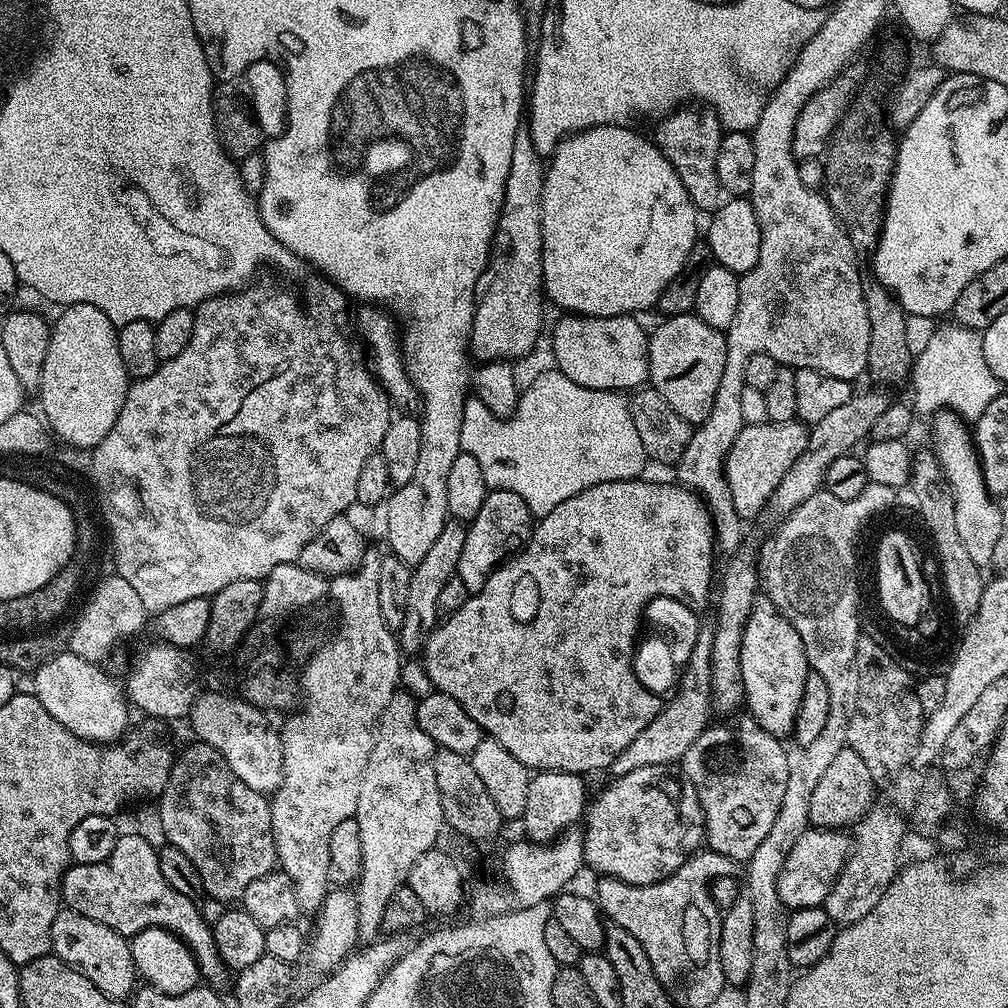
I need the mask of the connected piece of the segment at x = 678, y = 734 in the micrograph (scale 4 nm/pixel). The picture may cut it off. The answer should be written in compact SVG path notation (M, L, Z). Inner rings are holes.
M701 631L694 648L690 651L689 661L686 662L680 680L671 693L672 701L661 707L660 713L614 758L610 772L613 777L622 774L630 774L630 770L638 770L638 766L650 766L651 764L675 765L690 750L694 738L703 734L704 729L709 727L714 716L714 705L712 703L712 632Z

